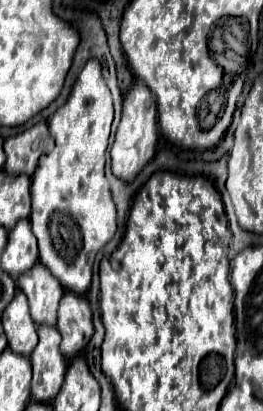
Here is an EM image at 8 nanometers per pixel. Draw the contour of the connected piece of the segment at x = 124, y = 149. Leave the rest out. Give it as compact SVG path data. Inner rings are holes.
M134 81L124 95L122 119L110 151L112 173L122 181L132 181L142 171L142 167L154 157L156 143L158 143L158 125L156 125L156 103L152 99L154 97L150 89L142 81Z

